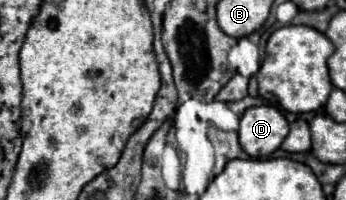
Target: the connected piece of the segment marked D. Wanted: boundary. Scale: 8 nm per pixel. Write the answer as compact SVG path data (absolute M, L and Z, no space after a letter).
M254 106L240 118L240 144L252 158L266 158L280 148L288 134L288 122L274 106Z

